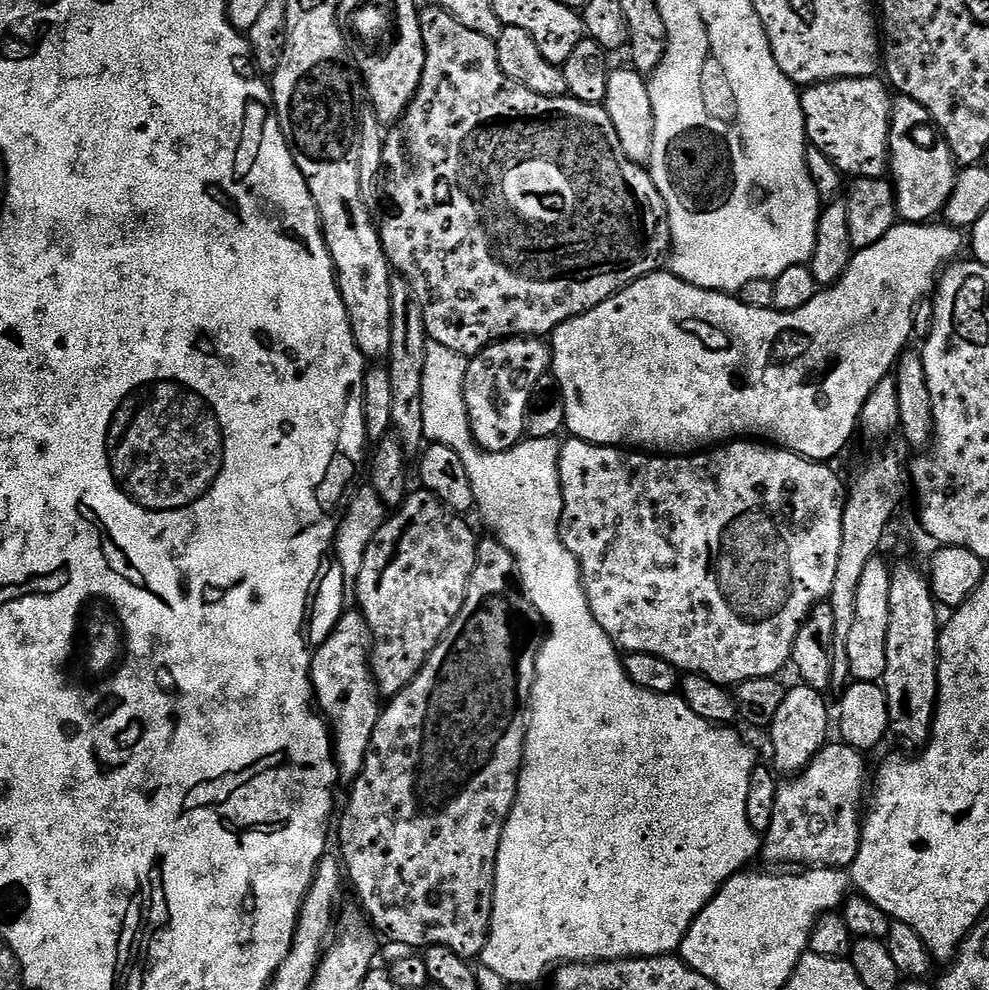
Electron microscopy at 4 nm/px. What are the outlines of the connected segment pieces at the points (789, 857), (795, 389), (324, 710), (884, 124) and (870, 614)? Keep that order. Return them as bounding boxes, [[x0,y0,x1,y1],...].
[[762,742,870,869],[550,222,965,461],[312,610,382,782],[800,76,893,181],[846,558,892,682]]

